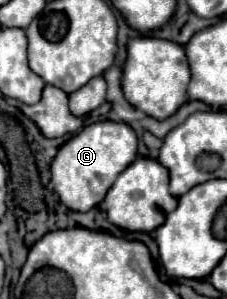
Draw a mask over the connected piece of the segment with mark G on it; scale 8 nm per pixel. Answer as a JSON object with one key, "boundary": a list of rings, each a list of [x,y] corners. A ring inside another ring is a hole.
{"boundary":[[[111,120],[89,124],[59,148],[51,164],[53,188],[69,210],[87,212],[105,198],[115,178],[135,160],[135,156],[137,156],[137,134],[129,124]]]}

